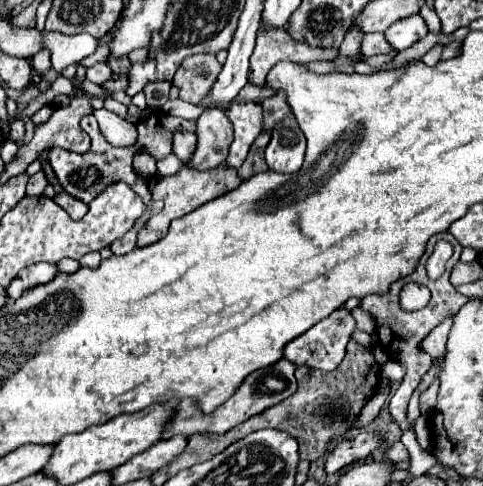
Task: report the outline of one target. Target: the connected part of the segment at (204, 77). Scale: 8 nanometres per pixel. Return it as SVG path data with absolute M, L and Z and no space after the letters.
M197 54L185 58L173 78L173 84L181 90L179 98L191 104L203 102L203 94L207 94L207 90L211 90L215 84L219 70L221 64L213 54Z

